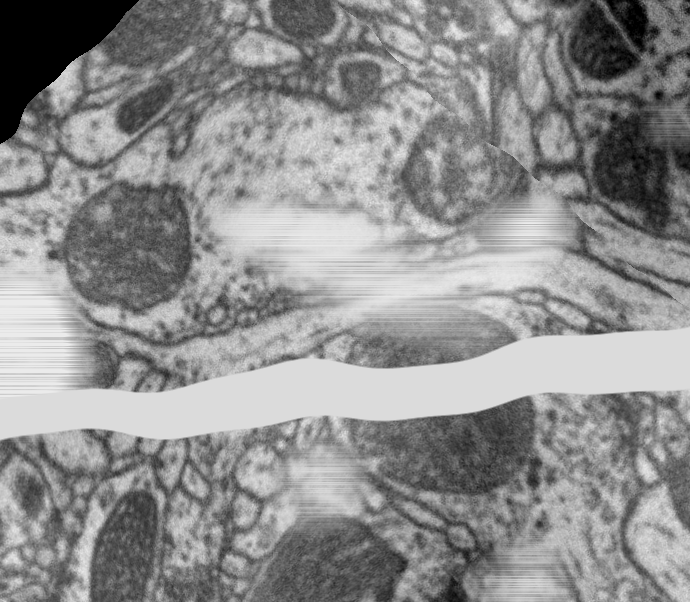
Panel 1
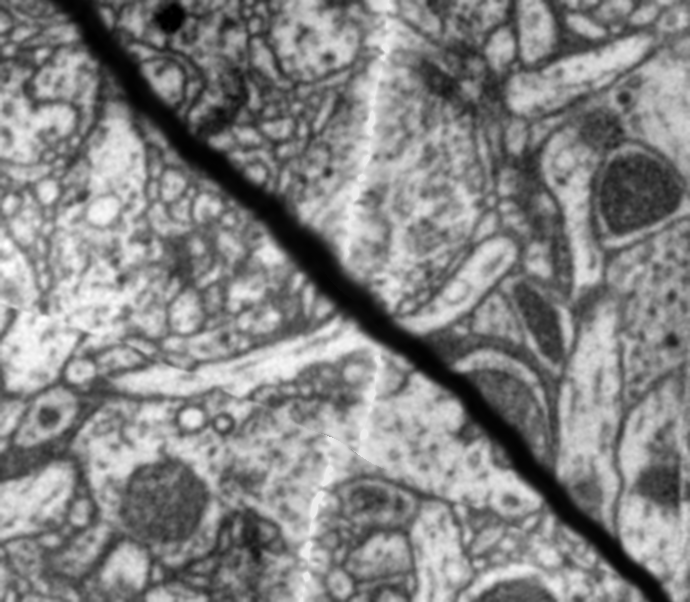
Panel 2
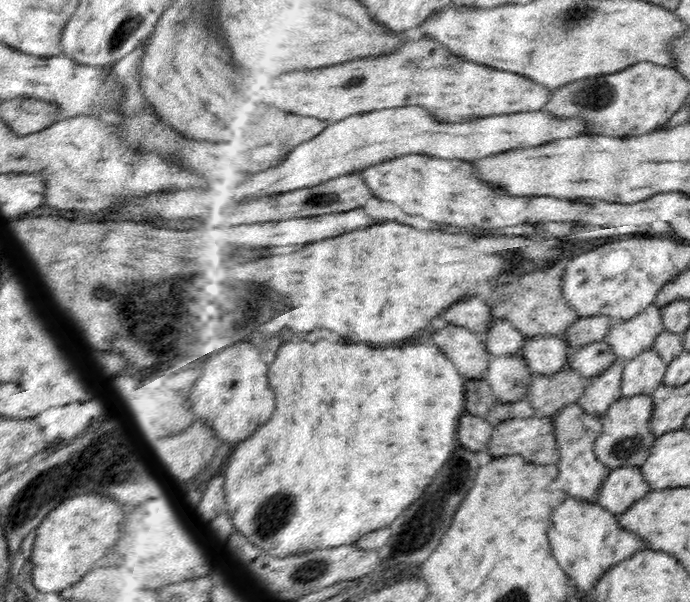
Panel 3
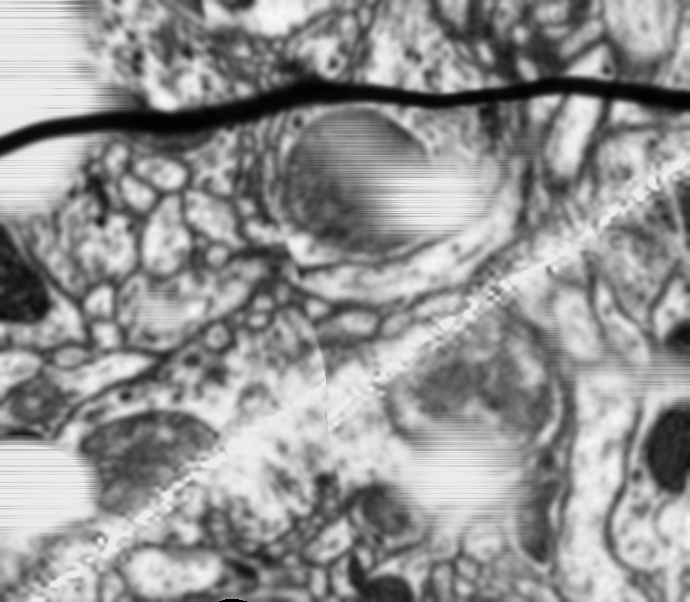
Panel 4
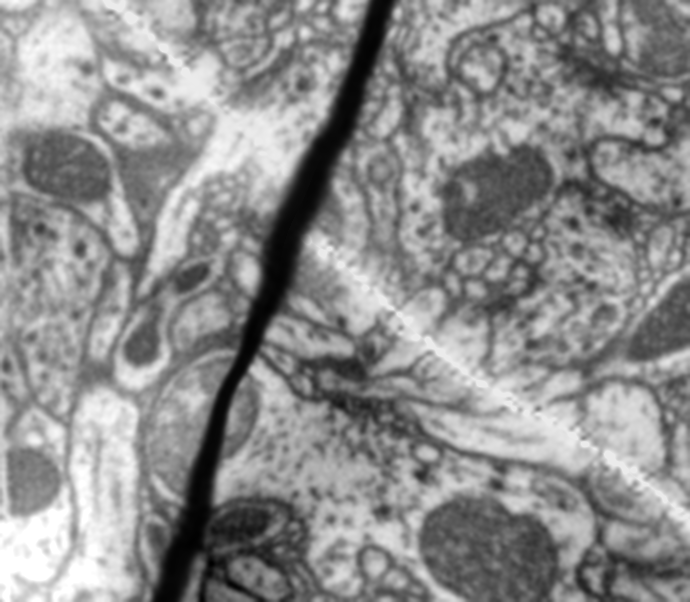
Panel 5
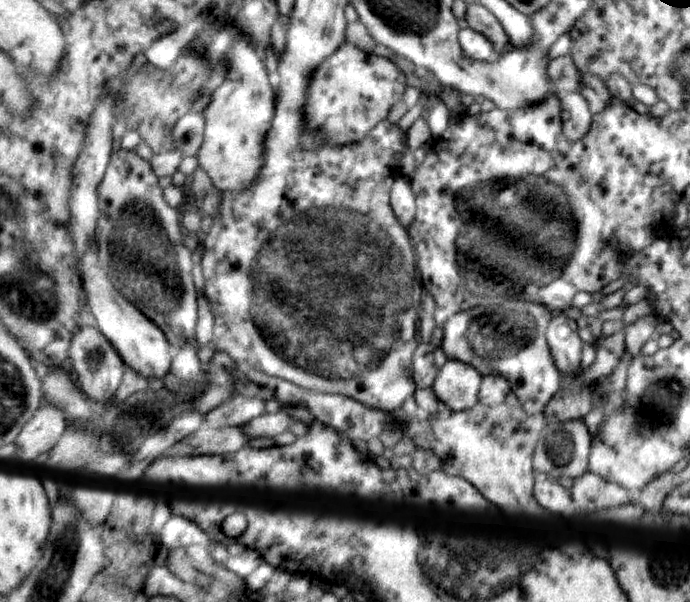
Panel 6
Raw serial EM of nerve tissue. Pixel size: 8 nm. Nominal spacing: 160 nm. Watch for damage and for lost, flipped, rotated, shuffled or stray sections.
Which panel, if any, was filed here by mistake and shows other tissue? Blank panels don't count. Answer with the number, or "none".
3

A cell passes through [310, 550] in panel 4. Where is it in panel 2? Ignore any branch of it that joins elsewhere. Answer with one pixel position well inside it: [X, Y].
[384, 551]

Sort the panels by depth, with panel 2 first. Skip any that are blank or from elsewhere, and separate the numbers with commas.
2, 5, 4, 1, 6

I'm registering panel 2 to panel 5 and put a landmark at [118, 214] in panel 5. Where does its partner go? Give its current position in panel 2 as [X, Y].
[599, 227]

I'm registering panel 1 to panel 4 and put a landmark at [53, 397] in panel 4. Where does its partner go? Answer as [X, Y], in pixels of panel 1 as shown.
[110, 361]

